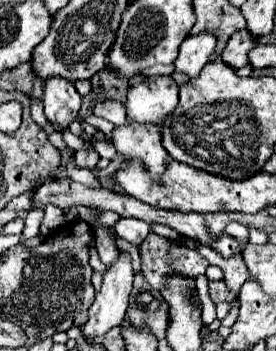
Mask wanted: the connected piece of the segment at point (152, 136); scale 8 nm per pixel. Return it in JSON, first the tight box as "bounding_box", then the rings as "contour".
{"bounding_box":[111,120,169,178],"contour":[[[129,120],[127,126],[113,128],[111,140],[123,158],[141,158],[153,178],[161,178],[169,160],[167,150],[161,146],[161,126]]]}

